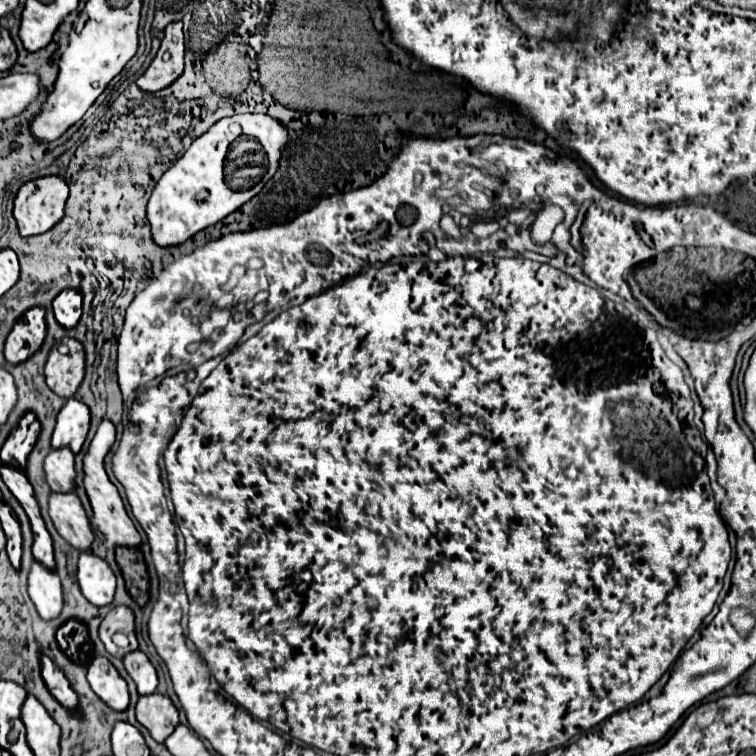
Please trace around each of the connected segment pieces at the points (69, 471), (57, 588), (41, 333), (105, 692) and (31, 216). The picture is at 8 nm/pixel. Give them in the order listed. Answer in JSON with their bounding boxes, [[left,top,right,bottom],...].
[[45,448,75,492],[27,560,63,620],[5,308,45,364],[87,656,129,712],[13,176,69,236]]

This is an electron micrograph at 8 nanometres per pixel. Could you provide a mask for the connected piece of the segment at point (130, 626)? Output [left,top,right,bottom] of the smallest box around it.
[99,606,137,658]

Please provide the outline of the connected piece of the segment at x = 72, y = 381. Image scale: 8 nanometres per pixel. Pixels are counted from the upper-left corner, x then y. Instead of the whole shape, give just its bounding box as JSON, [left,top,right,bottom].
[45,338,85,398]

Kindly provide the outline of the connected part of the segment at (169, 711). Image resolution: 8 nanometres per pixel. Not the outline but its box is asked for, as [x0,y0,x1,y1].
[135,692,179,742]

